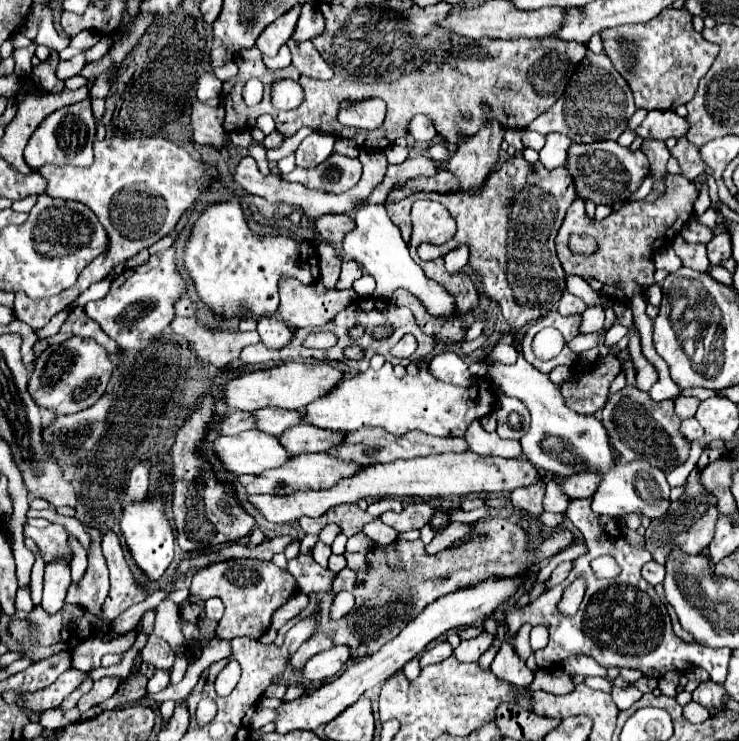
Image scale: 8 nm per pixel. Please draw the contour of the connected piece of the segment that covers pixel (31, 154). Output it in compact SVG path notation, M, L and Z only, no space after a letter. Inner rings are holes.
M90 100L76 102L72 106L60 108L52 112L40 126L34 130L32 138L28 140L28 146L24 150L26 162L40 170L44 164L72 164L72 166L90 166L92 164L92 144L96 140L96 122L90 110Z

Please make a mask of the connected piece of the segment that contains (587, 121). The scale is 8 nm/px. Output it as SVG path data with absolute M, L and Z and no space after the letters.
M588 50L586 58L580 62L578 70L568 82L564 96L552 106L552 110L536 118L530 128L540 134L562 132L574 142L616 140L626 130L628 120L634 112L636 106L628 82L614 70L610 58Z

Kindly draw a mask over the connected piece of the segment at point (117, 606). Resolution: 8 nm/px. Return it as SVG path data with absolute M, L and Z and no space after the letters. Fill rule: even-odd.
M108 530L102 539L102 551L108 564L110 575L110 594L104 602L104 622L112 624L118 614L132 605L146 599L147 593L140 582L136 582L130 570L120 538L114 530Z

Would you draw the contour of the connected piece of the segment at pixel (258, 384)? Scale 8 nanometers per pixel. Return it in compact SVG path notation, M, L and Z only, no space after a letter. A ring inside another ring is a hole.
M286 362L280 366L274 366L270 370L258 370L250 372L238 378L232 378L224 384L224 396L226 402L236 410L260 410L266 406L278 406L288 410L304 410L308 402L314 402L316 398L324 398L324 394L330 394L330 390L340 384L344 378L344 372L332 366L330 362L322 364L300 364L300 362Z

